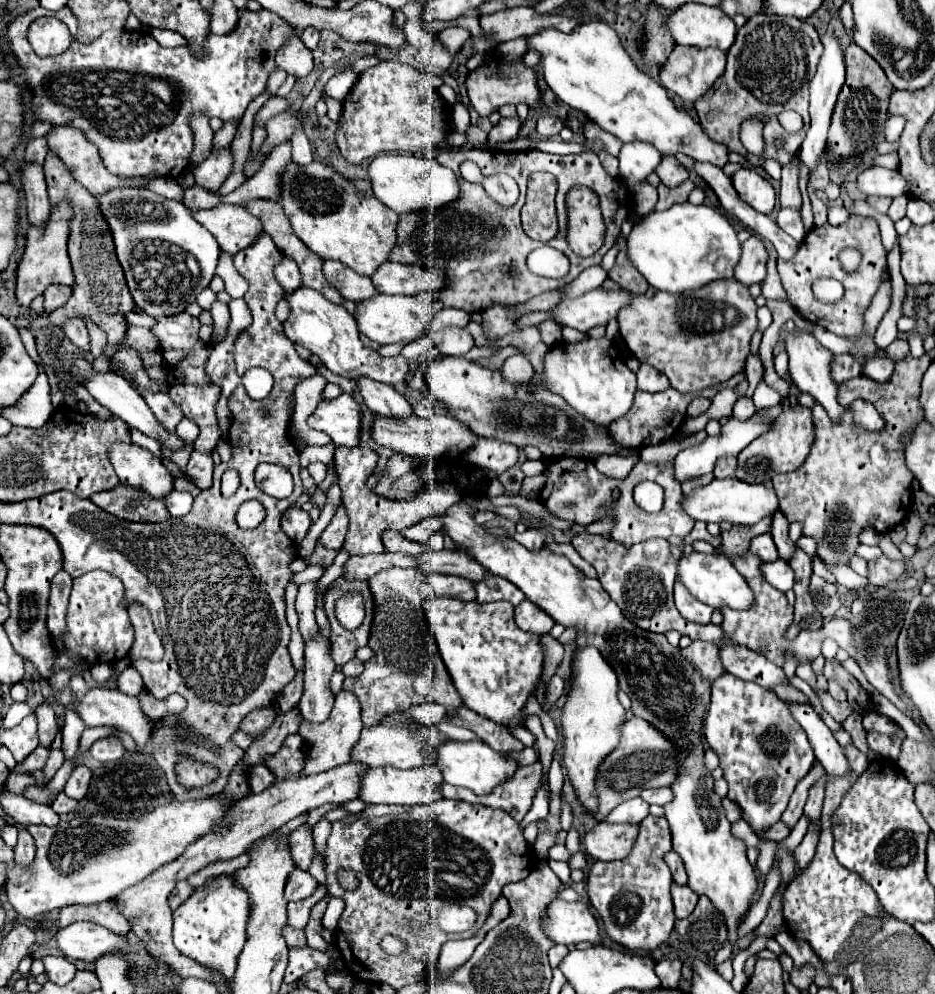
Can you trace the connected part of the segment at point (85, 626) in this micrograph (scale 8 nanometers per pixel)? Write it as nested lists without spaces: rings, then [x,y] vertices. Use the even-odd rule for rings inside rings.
[[[93,570],[75,578],[69,596],[67,630],[69,632],[65,636],[65,646],[91,664],[99,662],[99,656],[115,656],[117,660],[121,656],[127,656],[133,646],[135,632],[129,622],[127,610],[123,608],[121,580],[103,570]]]

